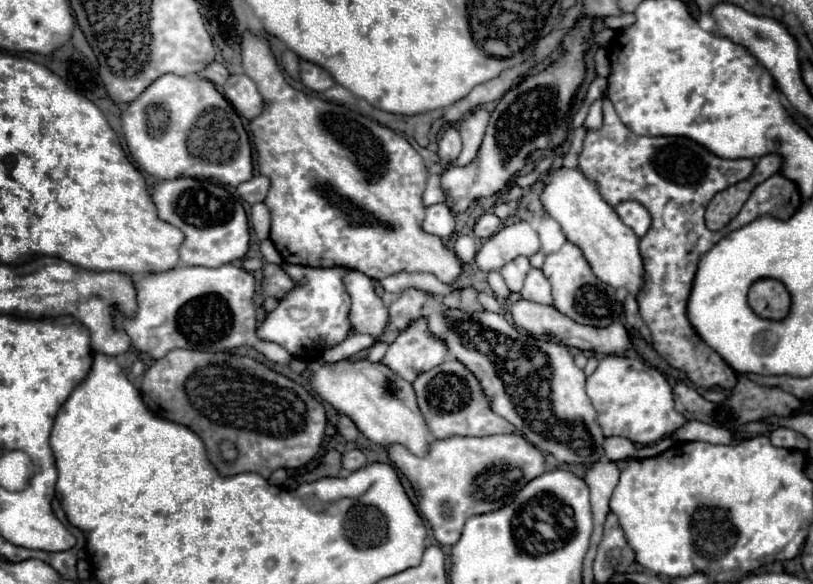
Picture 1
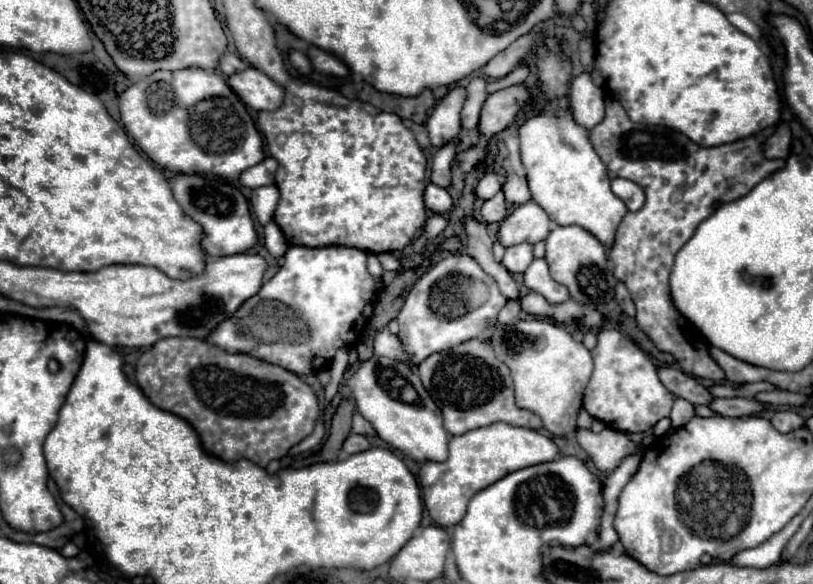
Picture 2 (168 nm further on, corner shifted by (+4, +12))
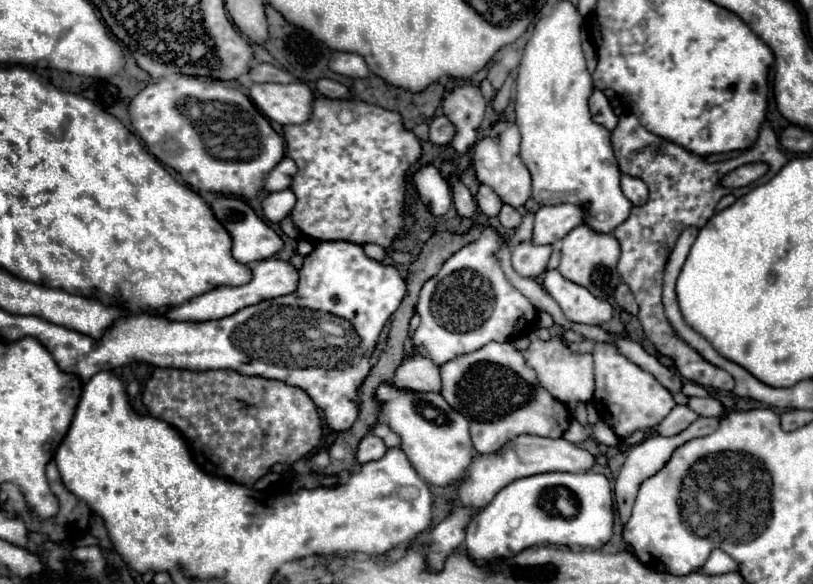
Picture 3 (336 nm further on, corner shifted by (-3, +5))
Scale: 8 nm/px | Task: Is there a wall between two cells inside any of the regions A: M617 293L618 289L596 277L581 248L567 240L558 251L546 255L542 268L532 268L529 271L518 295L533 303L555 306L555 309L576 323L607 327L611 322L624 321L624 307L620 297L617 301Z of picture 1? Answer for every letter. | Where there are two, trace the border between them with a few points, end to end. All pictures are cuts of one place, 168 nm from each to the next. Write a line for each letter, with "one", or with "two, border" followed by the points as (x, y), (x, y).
A: two, border (542, 268), (542, 272), (551, 287), (554, 305)

